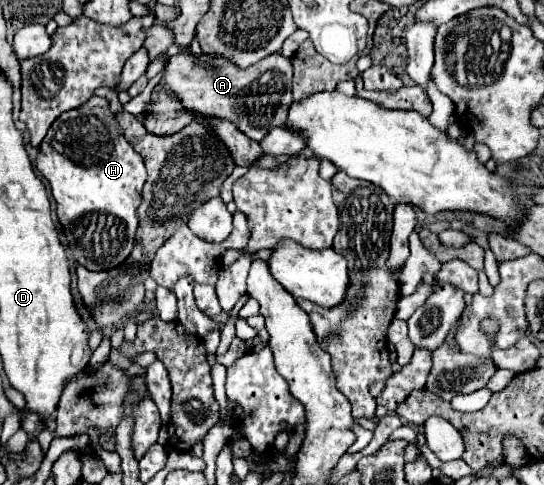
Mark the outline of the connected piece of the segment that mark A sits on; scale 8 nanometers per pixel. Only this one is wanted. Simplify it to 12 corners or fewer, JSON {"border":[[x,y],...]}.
{"border":[[178,53],[158,89],[260,143],[292,103],[290,59],[242,71]]}

